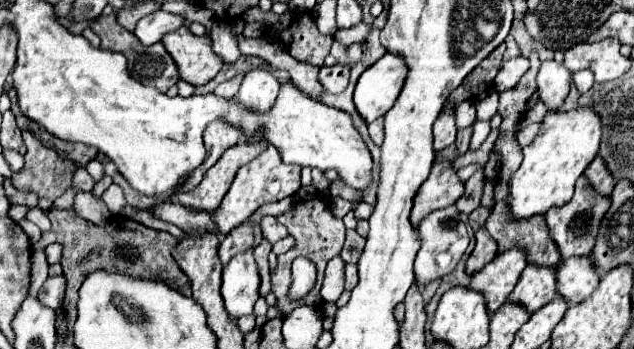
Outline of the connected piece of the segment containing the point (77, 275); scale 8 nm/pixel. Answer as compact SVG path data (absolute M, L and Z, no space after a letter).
M51 209L51 229L43 233L39 243L35 245L37 249L45 249L51 243L61 243L63 245L63 275L67 279L67 291L65 291L65 301L63 301L63 311L69 317L69 327L75 323L77 315L77 291L83 283L83 279L97 269L107 269L107 271L119 271L119 273L131 273L137 277L147 279L165 279L169 283L177 281L177 291L183 293L185 297L191 297L191 287L187 275L179 269L175 259L171 257L171 249L175 247L177 239L173 235L165 235L159 231L153 231L137 221L119 217L113 221L113 229L99 229L93 223L87 223L85 219L77 217L75 213L67 209Z

